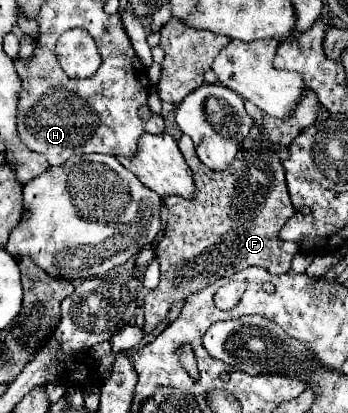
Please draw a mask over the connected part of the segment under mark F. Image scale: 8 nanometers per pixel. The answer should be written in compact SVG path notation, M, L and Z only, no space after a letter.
M306 90L290 116L286 118L274 118L262 112L262 128L254 122L246 140L240 146L240 152L236 160L222 172L206 168L200 158L196 156L194 144L190 137L183 135L178 140L180 152L184 154L186 162L190 164L194 172L194 198L182 198L182 196L170 195L162 198L160 212L162 212L162 230L154 238L154 252L156 260L160 264L160 284L156 290L146 294L144 298L144 332L152 334L158 324L162 324L168 318L168 312L172 304L184 302L190 294L206 288L208 284L214 284L216 280L224 276L232 276L248 266L262 266L272 274L284 274L292 266L292 258L298 254L298 244L294 242L280 242L278 232L288 222L290 216L294 216L294 206L288 198L286 180L284 180L284 166L278 156L278 146L288 146L306 126L310 126L322 104L318 96L310 90Z

